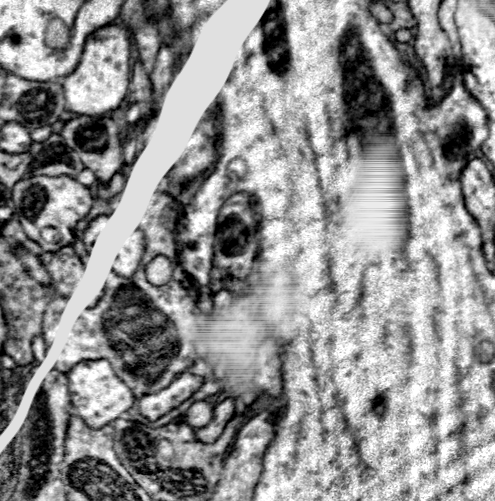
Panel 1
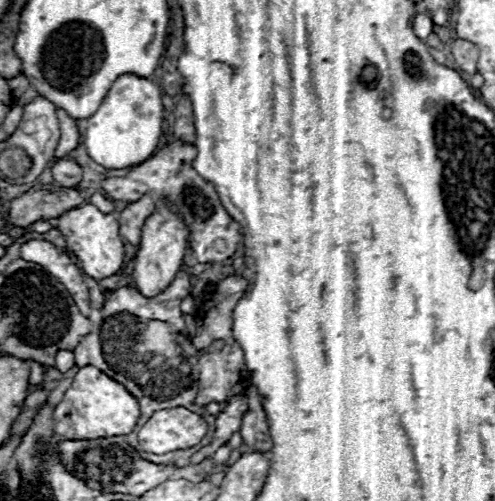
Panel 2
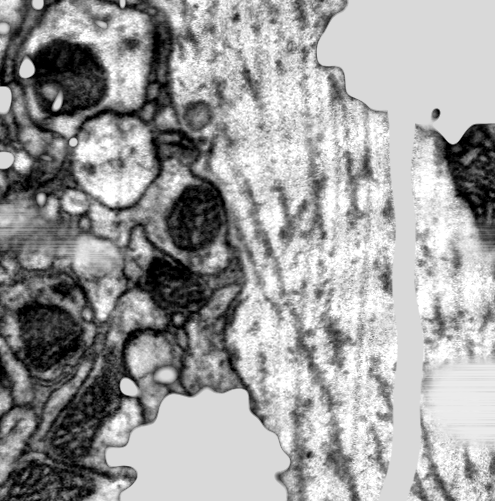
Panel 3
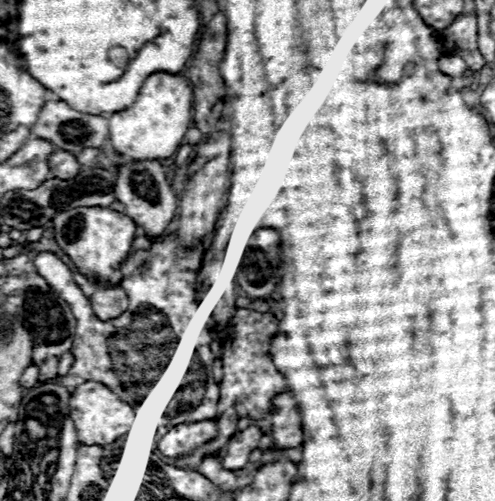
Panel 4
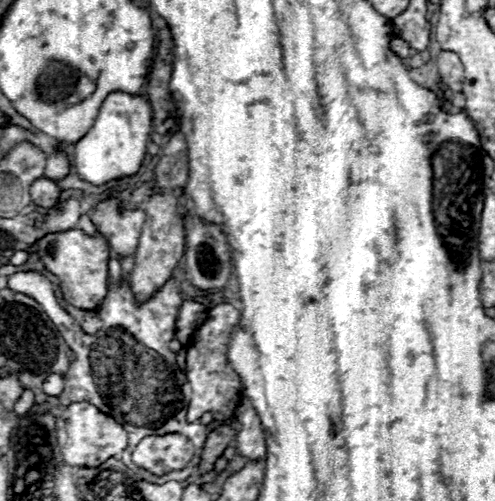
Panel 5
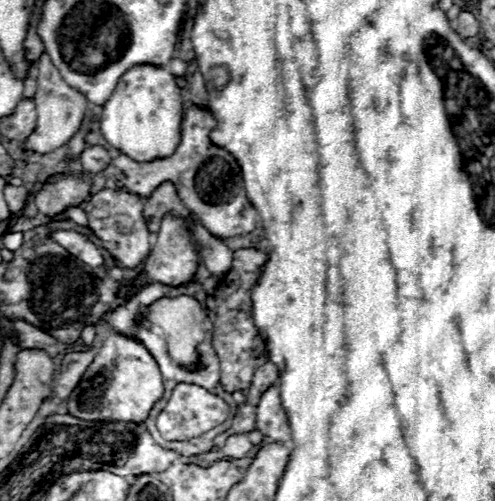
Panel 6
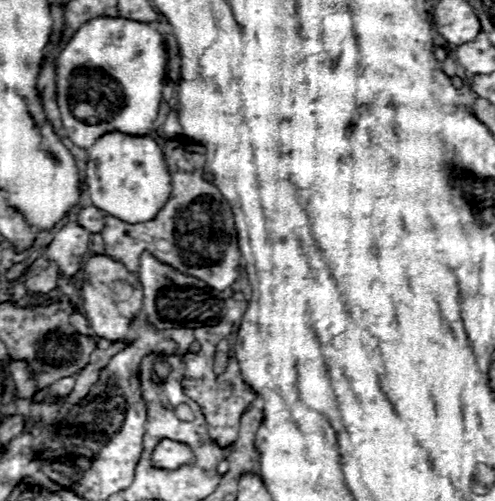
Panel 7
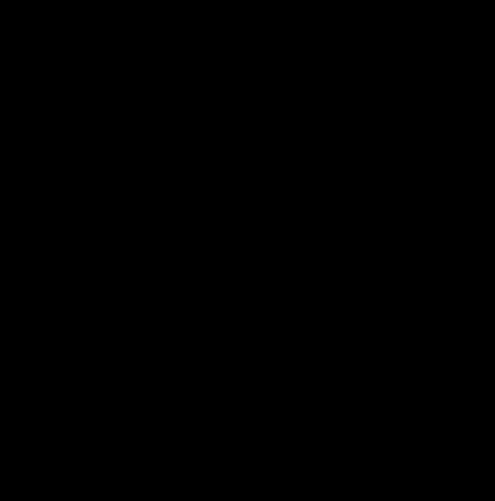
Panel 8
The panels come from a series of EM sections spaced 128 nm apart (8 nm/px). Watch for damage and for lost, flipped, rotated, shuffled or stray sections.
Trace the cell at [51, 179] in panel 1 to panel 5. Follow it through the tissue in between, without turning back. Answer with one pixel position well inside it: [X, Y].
[81, 262]

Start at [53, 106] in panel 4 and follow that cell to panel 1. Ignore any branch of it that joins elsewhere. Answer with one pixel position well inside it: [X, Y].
[34, 105]

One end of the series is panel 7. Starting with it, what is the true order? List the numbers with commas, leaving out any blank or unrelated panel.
7, 3, 6, 2, 5, 4, 1

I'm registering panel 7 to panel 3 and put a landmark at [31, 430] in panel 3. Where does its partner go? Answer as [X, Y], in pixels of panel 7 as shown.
[26, 439]

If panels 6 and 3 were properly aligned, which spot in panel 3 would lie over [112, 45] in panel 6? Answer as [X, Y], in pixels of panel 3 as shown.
[79, 84]

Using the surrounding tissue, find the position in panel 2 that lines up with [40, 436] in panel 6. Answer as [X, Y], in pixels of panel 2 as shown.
[22, 455]

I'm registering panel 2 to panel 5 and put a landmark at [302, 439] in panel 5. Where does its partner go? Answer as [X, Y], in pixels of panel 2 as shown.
[306, 418]

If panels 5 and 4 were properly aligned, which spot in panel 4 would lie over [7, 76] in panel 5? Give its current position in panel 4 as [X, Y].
[41, 53]

